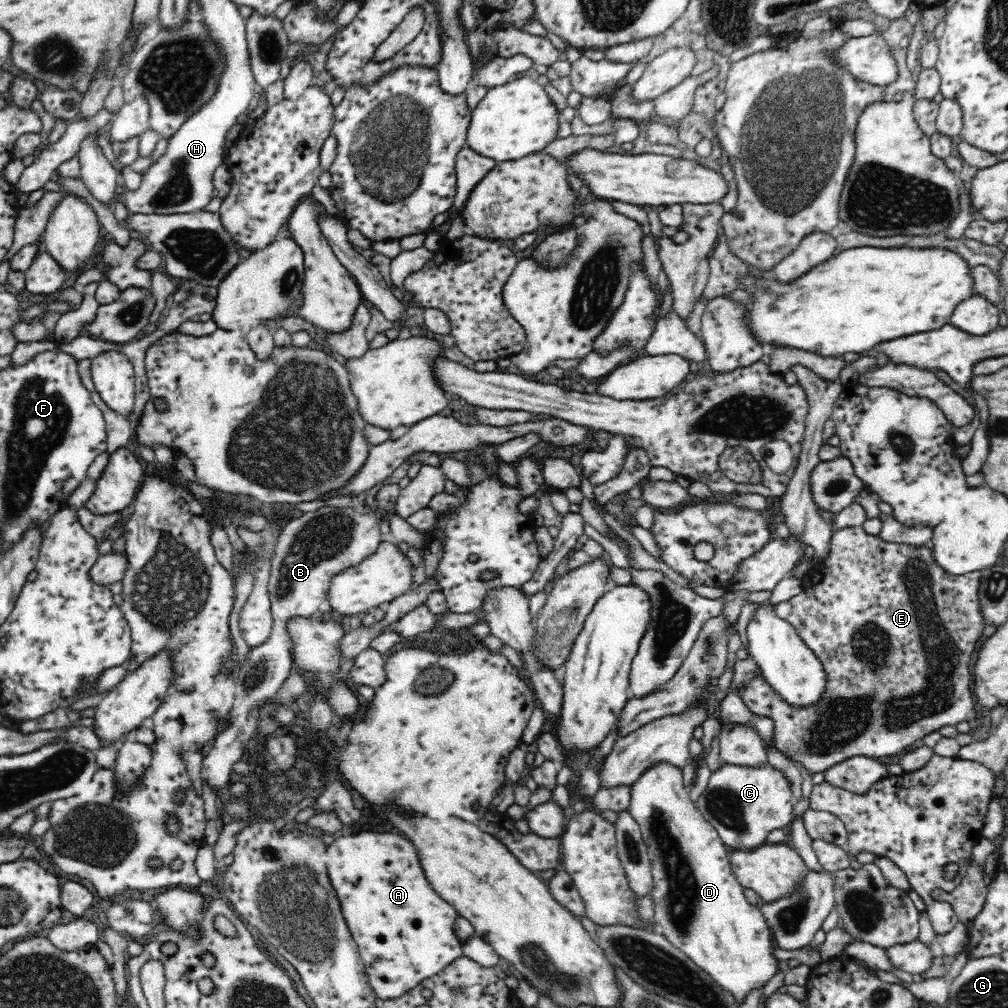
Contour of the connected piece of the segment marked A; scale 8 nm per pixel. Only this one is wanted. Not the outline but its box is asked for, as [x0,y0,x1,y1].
[325,831,463,998]

